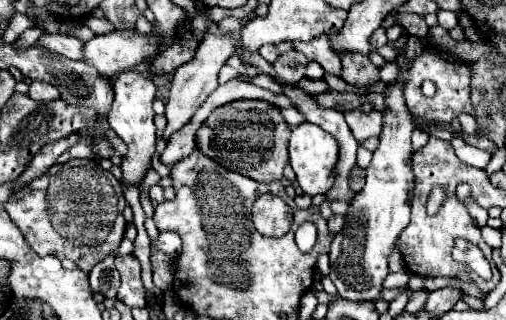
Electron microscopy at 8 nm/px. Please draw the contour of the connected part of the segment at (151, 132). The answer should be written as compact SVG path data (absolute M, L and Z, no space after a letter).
M121 72L117 80L113 82L115 90L115 100L111 106L111 112L107 116L109 126L113 132L127 144L129 152L123 158L121 170L123 170L123 184L139 184L151 166L151 154L155 152L155 124L153 124L153 108L151 102L155 98L156 86L148 76L143 76L139 72Z

